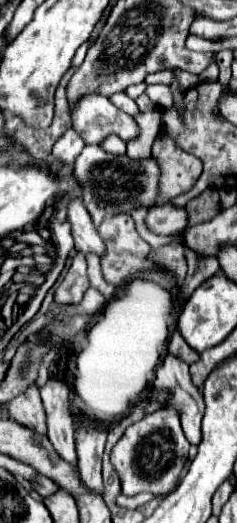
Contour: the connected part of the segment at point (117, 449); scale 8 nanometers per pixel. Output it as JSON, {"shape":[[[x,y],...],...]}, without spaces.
{"shape":[[[163,407],[143,417],[139,423],[127,427],[121,441],[113,447],[111,463],[119,473],[125,495],[149,491],[159,497],[167,495],[177,487],[177,477],[181,473],[183,463],[187,461],[187,453],[189,443],[179,423],[179,411],[175,411],[175,407]]]}

